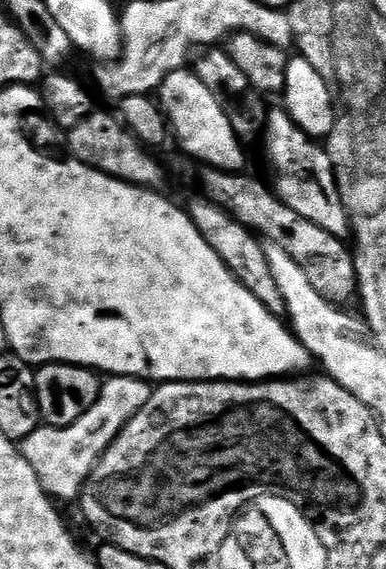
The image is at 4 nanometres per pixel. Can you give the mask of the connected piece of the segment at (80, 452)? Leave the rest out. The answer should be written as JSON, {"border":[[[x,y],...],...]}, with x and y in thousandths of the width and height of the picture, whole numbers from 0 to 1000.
{"border":[[[326,657],[275,663],[262,673],[262,687],[246,710],[236,710],[236,717],[225,717],[225,724],[215,724],[215,731],[194,738],[194,745],[163,750],[109,745],[91,759],[80,759],[80,766],[70,766],[62,777],[52,779],[54,800],[70,808],[70,815],[80,815],[80,822],[91,822],[91,837],[101,837],[101,851],[117,859],[117,866],[150,884],[197,884],[210,873],[210,859],[231,842],[231,831],[246,822],[267,794],[277,794],[277,787],[350,731],[350,724],[360,724],[360,717],[370,717],[370,710],[391,703],[396,687],[399,680],[370,664],[342,664]]]}

